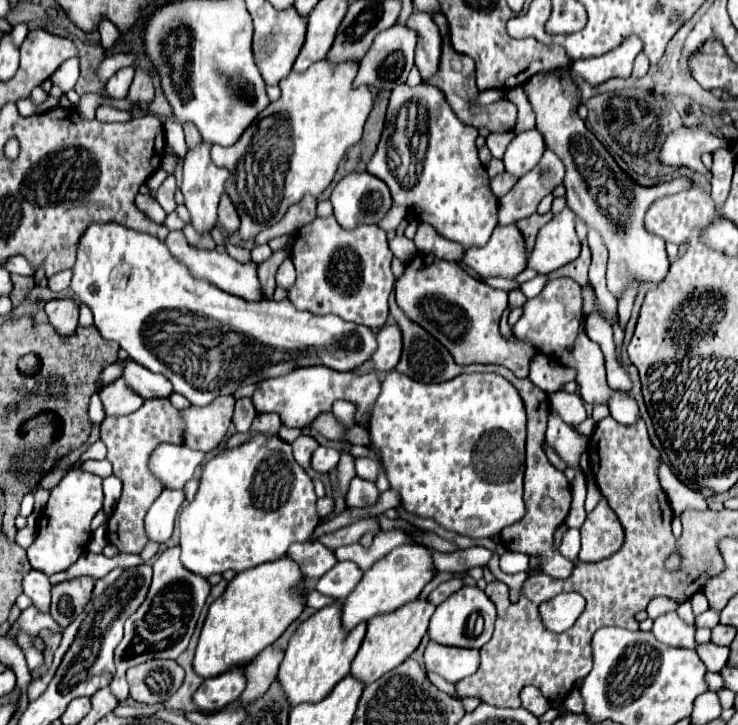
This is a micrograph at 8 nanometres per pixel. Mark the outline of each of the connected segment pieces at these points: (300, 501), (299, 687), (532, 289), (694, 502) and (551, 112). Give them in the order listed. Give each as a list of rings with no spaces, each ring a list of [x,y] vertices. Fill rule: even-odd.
[[[258,434],[250,442],[238,448],[228,448],[204,464],[198,494],[188,506],[182,508],[178,518],[182,548],[180,562],[186,570],[192,570],[204,578],[212,574],[224,574],[226,570],[244,572],[248,568],[286,556],[288,546],[310,540],[318,524],[320,518],[316,514],[312,478],[296,464],[292,446],[282,442],[278,436],[270,438]]]
[[[334,602],[314,616],[304,620],[288,640],[284,660],[278,670],[278,680],[288,696],[290,706],[302,702],[320,702],[332,688],[350,674],[350,664],[364,640],[366,622],[360,622],[356,630],[344,630],[342,626],[342,602]]]
[[[536,276],[534,280],[524,282],[520,290],[526,294],[526,298],[534,298],[534,296],[538,296],[538,294],[542,292],[542,288],[546,286],[546,282],[548,282],[548,278],[546,278],[546,276]]]
[[[664,460],[658,462],[658,478],[676,516],[680,516],[686,508],[706,508],[704,494],[696,488],[690,488],[682,480],[678,480],[678,476]]]
[[[548,72],[548,74],[536,74],[524,84],[524,92],[528,94],[528,100],[536,112],[536,130],[544,136],[544,142],[550,150],[554,150],[560,160],[566,166],[566,204],[568,208],[582,218],[588,228],[594,228],[602,234],[606,248],[610,252],[608,258],[608,290],[620,298],[622,290],[630,284],[632,278],[636,278],[640,284],[642,282],[660,282],[668,274],[668,256],[664,248],[664,240],[660,236],[650,234],[644,228],[644,214],[648,206],[668,194],[674,194],[678,190],[686,190],[690,186],[690,180],[686,178],[676,178],[672,182],[658,184],[654,188],[640,188],[636,186],[614,162],[614,168],[610,162],[614,160],[608,150],[598,142],[598,138],[584,126],[584,122],[578,116],[578,106],[580,106],[580,90],[570,78],[570,74],[562,72]],[[602,192],[622,192],[624,196],[624,208],[620,214],[612,214],[608,208],[604,210],[600,206],[598,196]]]

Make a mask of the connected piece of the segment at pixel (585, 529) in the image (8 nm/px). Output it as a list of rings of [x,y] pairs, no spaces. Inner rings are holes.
[[[604,498],[588,514],[584,526],[580,528],[580,534],[582,534],[582,548],[578,558],[582,562],[604,560],[622,546],[622,526]]]

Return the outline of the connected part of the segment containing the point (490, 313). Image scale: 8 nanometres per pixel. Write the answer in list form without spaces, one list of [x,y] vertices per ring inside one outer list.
[[[418,252],[416,258],[406,264],[394,290],[396,304],[404,310],[406,318],[428,330],[428,334],[434,334],[434,338],[450,350],[456,364],[502,364],[512,370],[514,376],[526,378],[530,360],[542,354],[542,350],[528,340],[504,338],[500,334],[498,322],[508,306],[508,294],[478,282],[456,262]]]

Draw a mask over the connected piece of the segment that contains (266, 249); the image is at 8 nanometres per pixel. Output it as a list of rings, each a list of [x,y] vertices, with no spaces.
[[[268,244],[254,246],[254,248],[250,250],[250,256],[252,256],[252,260],[254,260],[256,264],[260,264],[260,262],[268,260],[268,258],[270,258],[270,254],[272,254],[272,250],[270,250],[270,246],[268,246]]]

